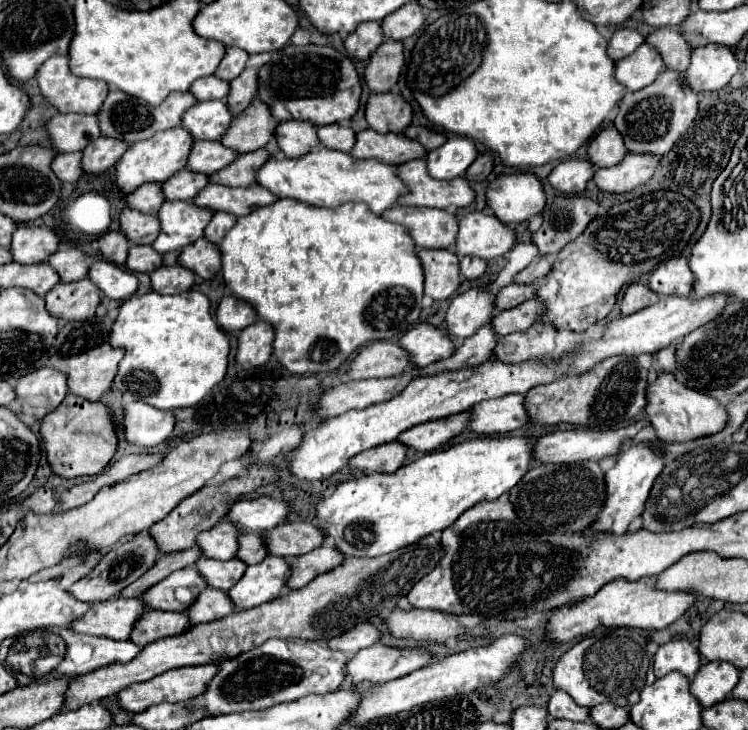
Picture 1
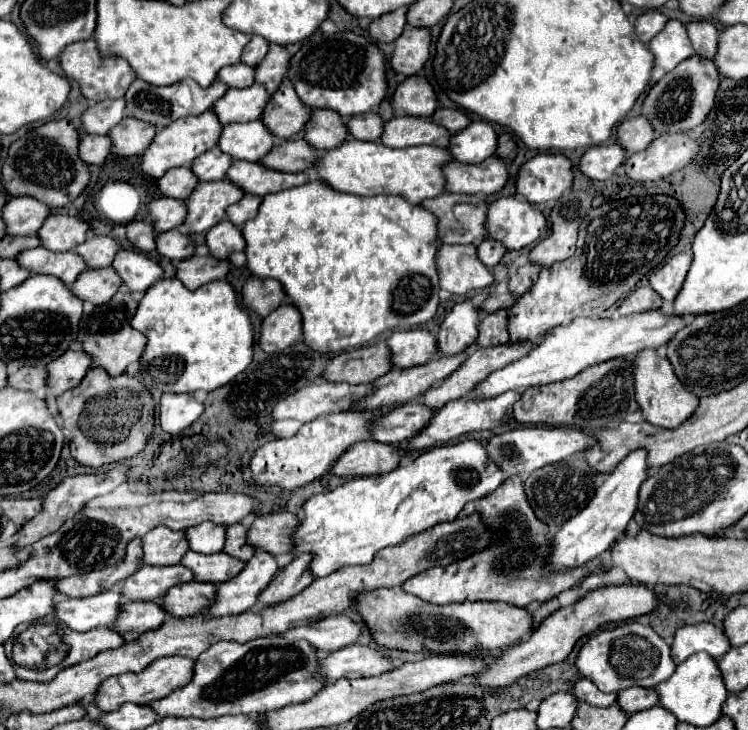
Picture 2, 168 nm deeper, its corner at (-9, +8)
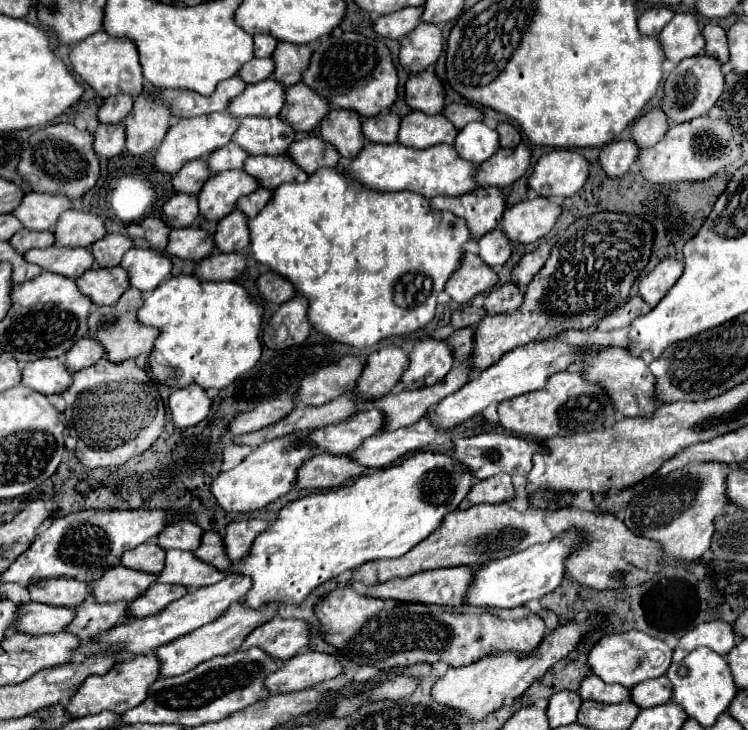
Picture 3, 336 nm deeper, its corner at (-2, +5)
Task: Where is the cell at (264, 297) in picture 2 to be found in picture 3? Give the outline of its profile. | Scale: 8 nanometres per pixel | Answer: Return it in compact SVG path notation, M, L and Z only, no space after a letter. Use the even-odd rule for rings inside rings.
M266 272L256 280L258 286L258 294L272 304L284 304L286 300L290 300L296 292L292 288L292 284L288 280L284 280L282 276L274 274L274 272Z

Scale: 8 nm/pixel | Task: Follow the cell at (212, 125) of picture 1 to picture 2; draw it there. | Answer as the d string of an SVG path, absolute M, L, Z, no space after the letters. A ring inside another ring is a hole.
M253 83L245 89L229 89L213 109L223 125L261 119L263 109L269 101L269 93L261 83Z

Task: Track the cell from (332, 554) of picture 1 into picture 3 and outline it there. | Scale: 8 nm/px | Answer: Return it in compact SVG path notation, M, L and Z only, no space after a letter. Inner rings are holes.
M244 600L232 604L218 620L194 630L188 636L182 636L180 640L174 640L170 644L164 644L158 648L158 658L160 658L160 672L162 676L178 676L188 672L190 668L198 666L204 660L210 660L212 656L220 656L220 654L232 654L236 652L242 644L244 638L256 630L258 626L266 624L268 620L272 620L278 614L280 604L264 604L264 608L244 608Z

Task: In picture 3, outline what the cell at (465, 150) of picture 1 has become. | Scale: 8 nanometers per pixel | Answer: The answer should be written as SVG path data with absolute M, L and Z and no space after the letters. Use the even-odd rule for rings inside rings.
M470 122L458 132L454 148L460 158L482 164L498 150L498 132L484 122Z

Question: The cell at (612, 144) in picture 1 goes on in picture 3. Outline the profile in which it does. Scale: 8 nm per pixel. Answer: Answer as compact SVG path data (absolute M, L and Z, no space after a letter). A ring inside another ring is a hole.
M652 108L630 126L630 140L638 148L650 148L664 138L668 130L666 114L660 108Z

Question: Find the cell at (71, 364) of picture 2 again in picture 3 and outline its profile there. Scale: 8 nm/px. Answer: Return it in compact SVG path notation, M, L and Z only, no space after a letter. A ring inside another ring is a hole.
M90 338L78 340L64 356L64 364L66 368L74 374L82 368L88 368L92 364L96 364L100 358L104 358L104 348L100 344L96 344Z

